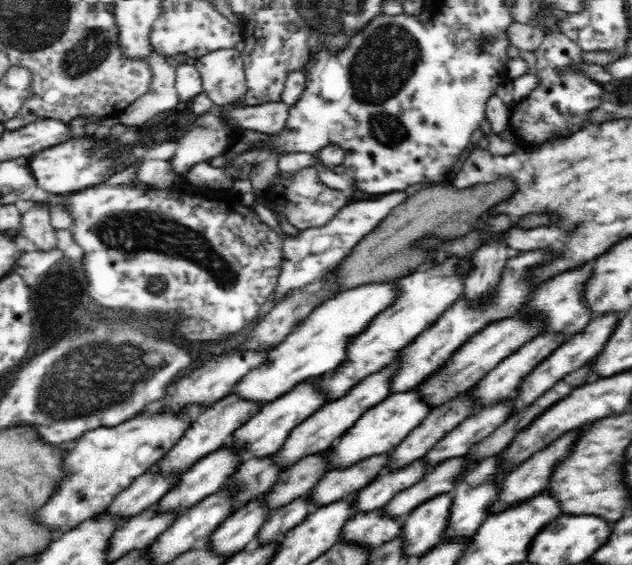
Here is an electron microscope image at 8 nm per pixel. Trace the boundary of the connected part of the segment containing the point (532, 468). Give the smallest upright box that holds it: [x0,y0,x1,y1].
[488,431,576,514]

